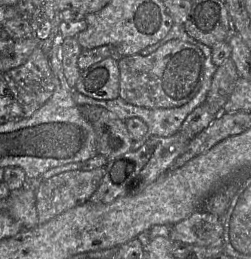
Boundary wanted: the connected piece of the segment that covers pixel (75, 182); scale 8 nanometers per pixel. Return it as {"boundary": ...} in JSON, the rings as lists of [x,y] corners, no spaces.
{"boundary":[[[105,166],[90,171],[67,171],[40,183],[36,189],[38,224],[89,201],[105,174]]]}

